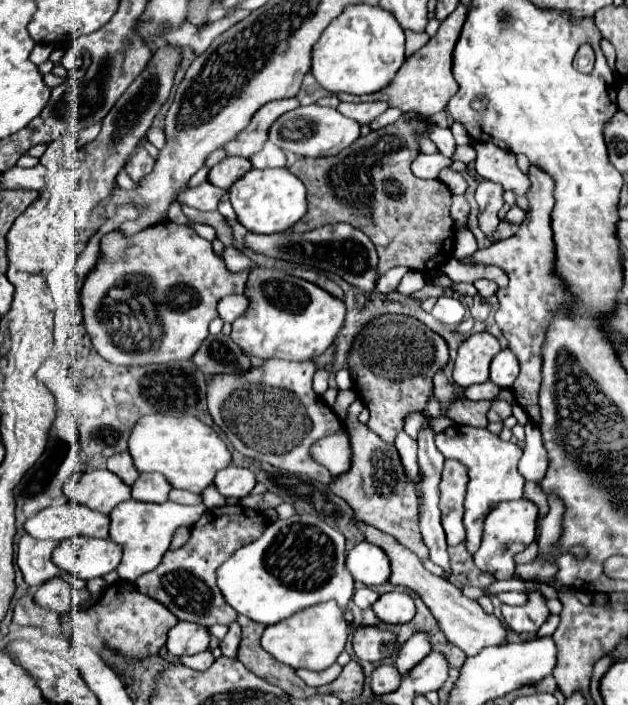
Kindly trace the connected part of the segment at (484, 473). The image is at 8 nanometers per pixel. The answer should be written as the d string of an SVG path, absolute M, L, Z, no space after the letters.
M449 426L441 434L435 436L435 444L439 452L447 460L457 460L467 468L467 498L465 498L465 546L469 554L475 554L481 544L483 522L485 516L493 510L495 504L503 500L517 500L523 496L525 478L517 470L517 462L523 454L521 446L515 442L503 442L497 434L491 434L487 428L473 428L473 426Z

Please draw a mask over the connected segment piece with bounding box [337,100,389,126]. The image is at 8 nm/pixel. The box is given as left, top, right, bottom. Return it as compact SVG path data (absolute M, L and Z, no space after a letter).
M374 101L366 103L347 103L340 102L337 107L337 110L341 114L345 114L347 118L353 118L355 122L359 122L361 126L363 124L369 124L373 118L377 118L377 114L385 112L389 108L387 102L383 101Z

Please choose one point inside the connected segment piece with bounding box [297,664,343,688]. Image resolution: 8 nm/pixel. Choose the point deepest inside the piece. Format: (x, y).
(314, 679)

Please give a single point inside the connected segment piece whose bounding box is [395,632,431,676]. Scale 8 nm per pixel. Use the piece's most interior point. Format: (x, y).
(418, 646)

